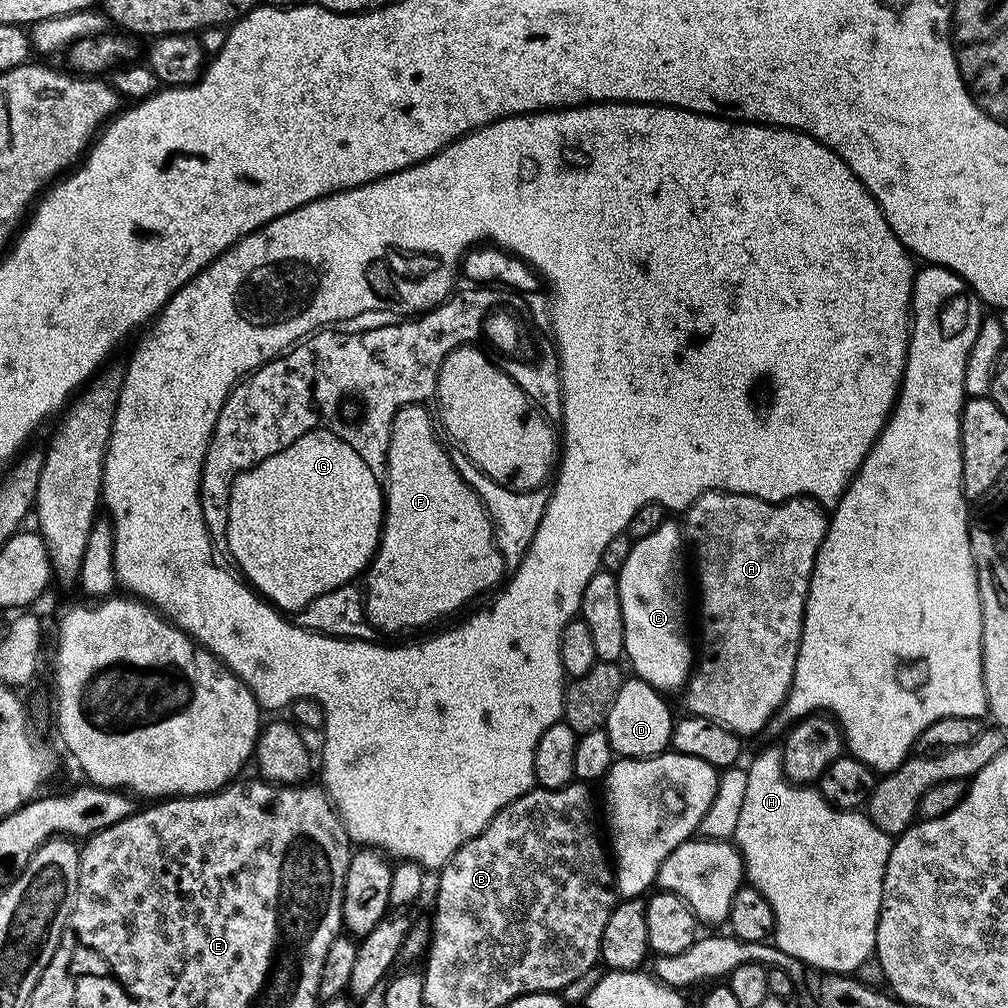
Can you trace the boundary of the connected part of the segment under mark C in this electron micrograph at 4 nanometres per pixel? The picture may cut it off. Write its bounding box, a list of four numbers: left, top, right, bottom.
[618,522,694,694]

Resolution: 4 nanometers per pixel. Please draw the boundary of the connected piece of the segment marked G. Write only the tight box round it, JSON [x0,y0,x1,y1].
[226,438,382,614]

